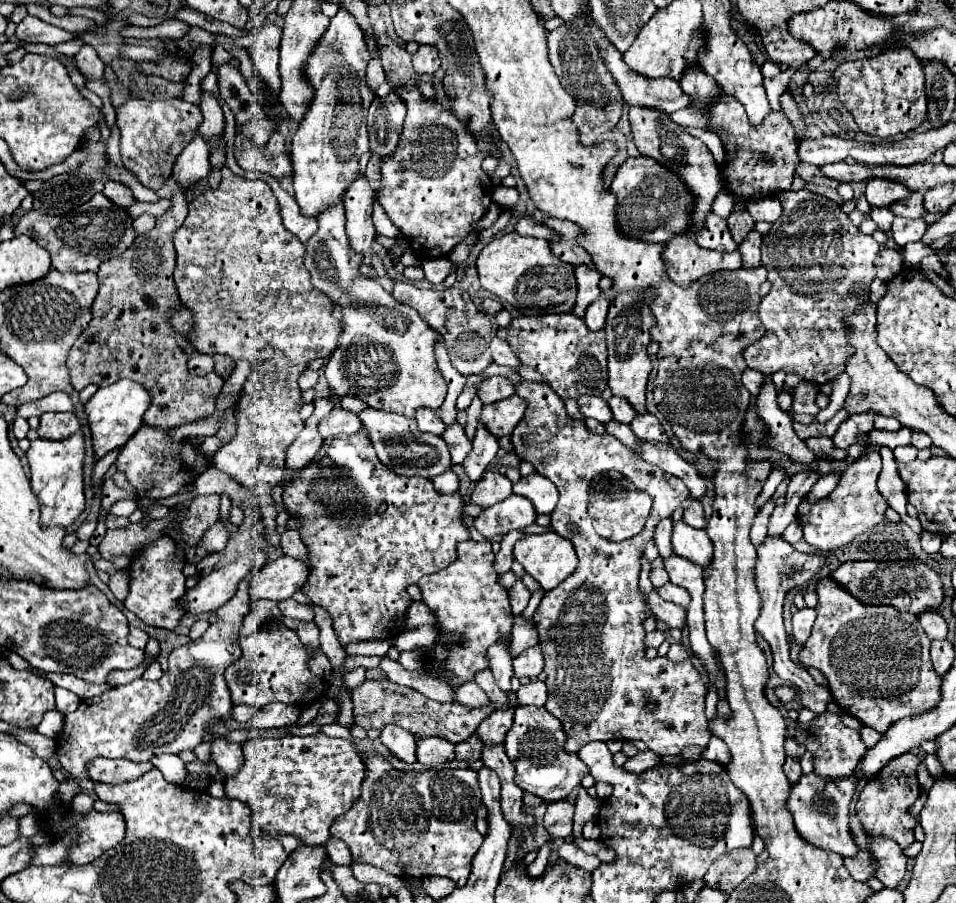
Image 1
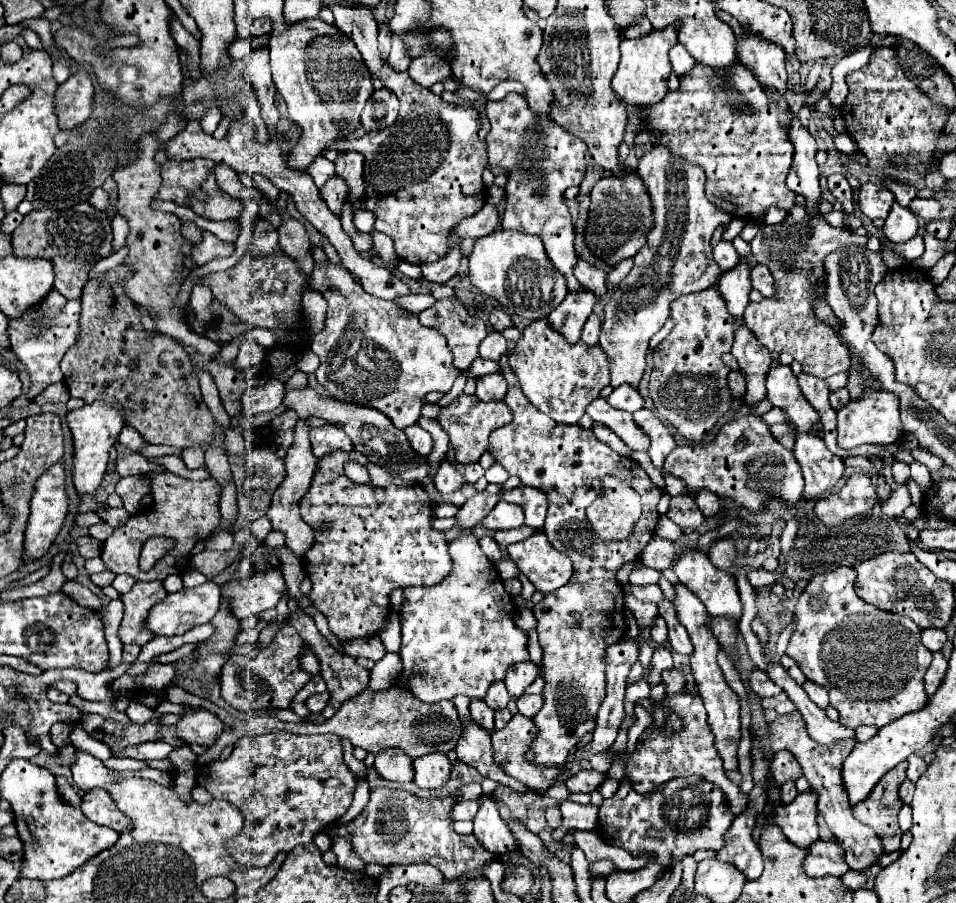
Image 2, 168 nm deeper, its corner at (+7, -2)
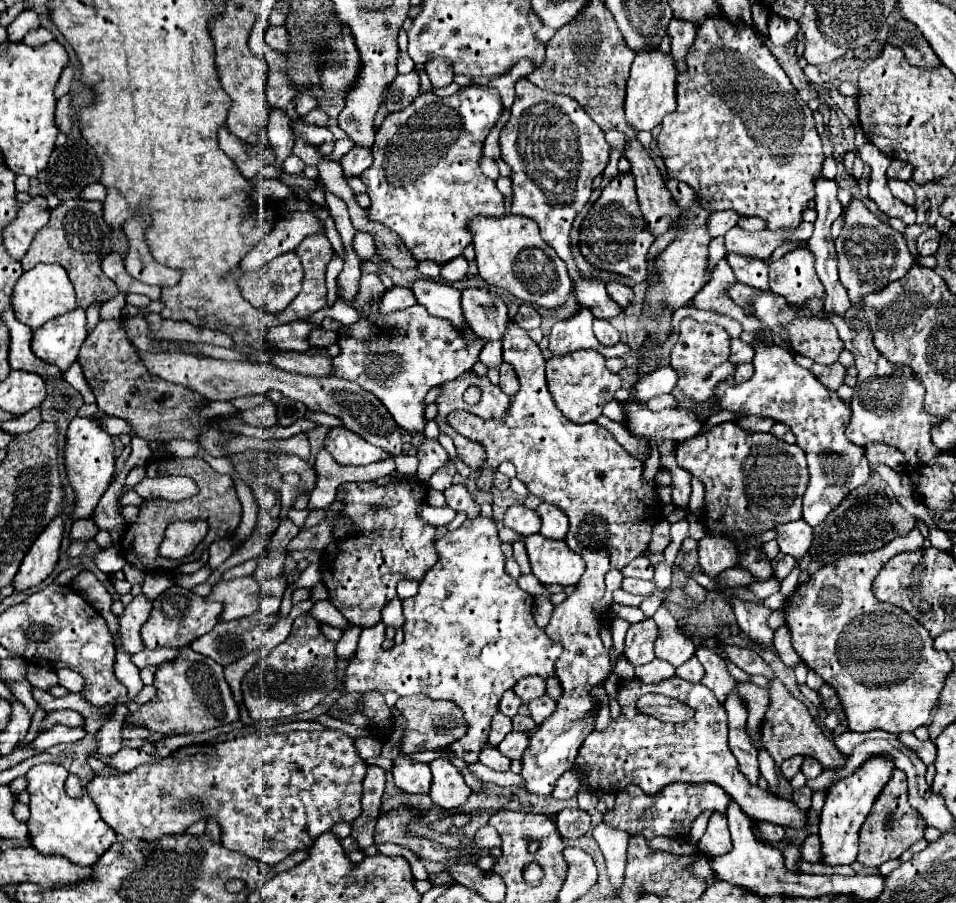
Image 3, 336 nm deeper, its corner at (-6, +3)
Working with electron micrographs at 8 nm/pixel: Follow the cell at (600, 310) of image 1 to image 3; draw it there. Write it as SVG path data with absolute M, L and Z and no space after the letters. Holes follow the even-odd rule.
M595 319L593 331L595 331L595 337L599 339L601 345L615 345L615 343L619 343L619 331L607 319Z

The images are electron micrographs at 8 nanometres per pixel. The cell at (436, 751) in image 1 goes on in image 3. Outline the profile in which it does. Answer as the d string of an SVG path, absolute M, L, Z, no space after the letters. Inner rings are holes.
M443 757L431 761L429 767L433 773L433 783L429 791L433 803L443 811L461 809L461 805L471 795L471 789L467 787L461 771L449 759Z

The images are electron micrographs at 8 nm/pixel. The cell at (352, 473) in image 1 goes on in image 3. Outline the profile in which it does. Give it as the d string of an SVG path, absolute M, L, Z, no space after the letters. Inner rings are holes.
M395 479L387 485L375 483L343 483L335 495L343 503L343 513L353 521L355 535L347 539L333 541L321 553L321 581L329 591L329 601L347 617L351 625L373 627L381 621L381 609L395 599L395 587L401 579L421 581L423 575L439 563L439 553L435 549L435 527L419 517L419 507L427 501L427 485L419 479Z

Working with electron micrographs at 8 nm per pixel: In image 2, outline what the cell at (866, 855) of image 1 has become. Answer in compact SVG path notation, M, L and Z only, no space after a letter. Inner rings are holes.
M822 842L812 844L808 848L808 856L804 860L804 872L808 876L842 876L848 870L848 864L844 860L844 852L836 842Z

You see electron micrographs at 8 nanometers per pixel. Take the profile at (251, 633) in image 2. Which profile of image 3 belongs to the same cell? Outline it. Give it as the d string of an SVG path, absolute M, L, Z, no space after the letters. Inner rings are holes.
M159 647L159 649L143 649L131 657L131 661L141 669L147 665L161 665L167 661L173 661L179 657L181 649L179 647Z

